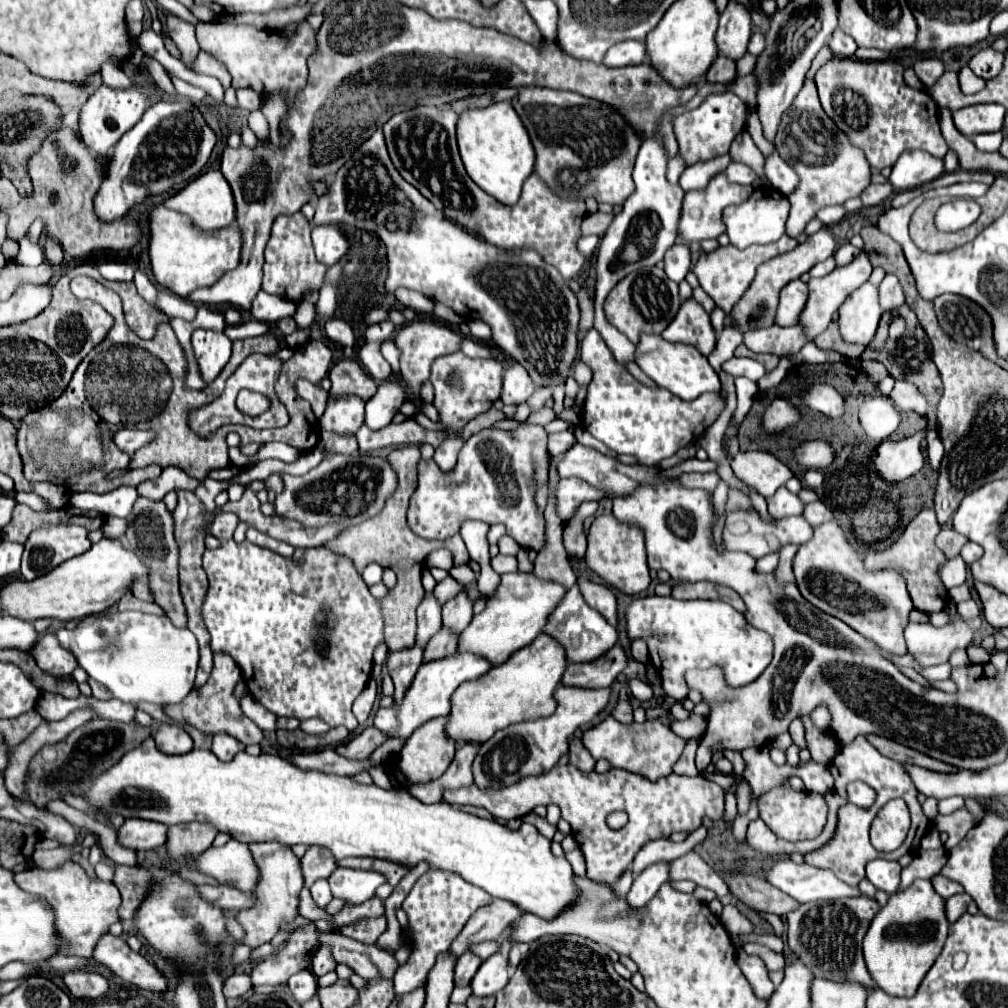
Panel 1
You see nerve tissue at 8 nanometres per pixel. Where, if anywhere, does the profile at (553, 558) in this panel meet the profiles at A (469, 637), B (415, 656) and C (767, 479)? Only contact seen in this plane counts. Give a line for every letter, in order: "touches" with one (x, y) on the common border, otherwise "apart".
A: touches (549, 580)
B: apart
C: apart

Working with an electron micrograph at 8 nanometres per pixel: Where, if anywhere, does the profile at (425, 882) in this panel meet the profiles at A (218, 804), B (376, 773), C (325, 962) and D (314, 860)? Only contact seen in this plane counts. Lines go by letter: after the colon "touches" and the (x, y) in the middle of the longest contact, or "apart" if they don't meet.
A: touches (464, 880)
B: apart
C: apart
D: apart

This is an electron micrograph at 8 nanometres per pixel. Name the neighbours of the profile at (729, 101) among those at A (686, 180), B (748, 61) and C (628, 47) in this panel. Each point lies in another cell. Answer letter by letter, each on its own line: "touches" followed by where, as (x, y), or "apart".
A: touches (707, 160)
B: apart
C: apart

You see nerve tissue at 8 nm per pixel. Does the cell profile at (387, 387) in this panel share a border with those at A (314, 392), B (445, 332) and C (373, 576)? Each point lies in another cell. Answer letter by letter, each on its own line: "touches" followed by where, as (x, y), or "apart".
A: apart
B: touches (404, 386)
C: apart

